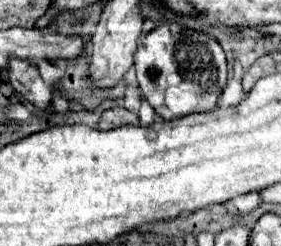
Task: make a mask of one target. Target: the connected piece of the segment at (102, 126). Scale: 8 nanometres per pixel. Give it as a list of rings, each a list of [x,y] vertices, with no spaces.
[[[112,107],[112,109],[104,111],[100,121],[98,121],[100,131],[116,129],[116,127],[122,127],[122,125],[140,125],[140,121],[138,121],[138,117],[134,113],[130,113],[124,107]]]

